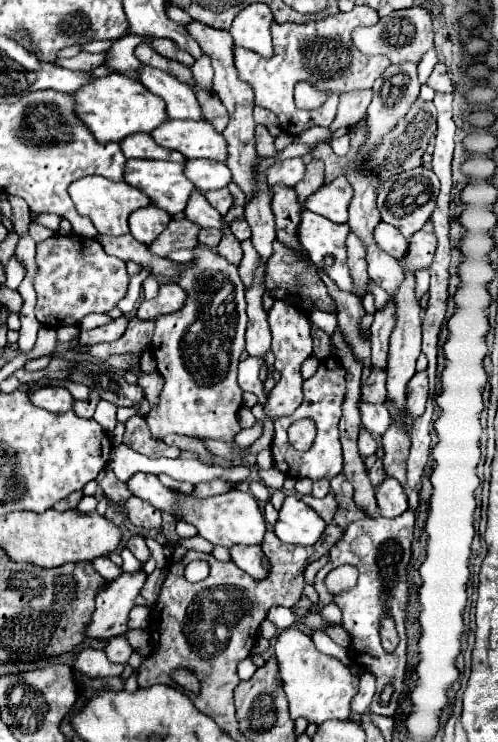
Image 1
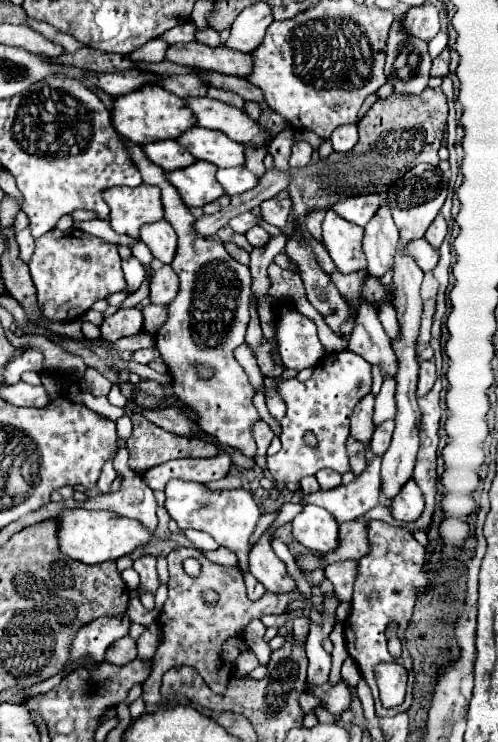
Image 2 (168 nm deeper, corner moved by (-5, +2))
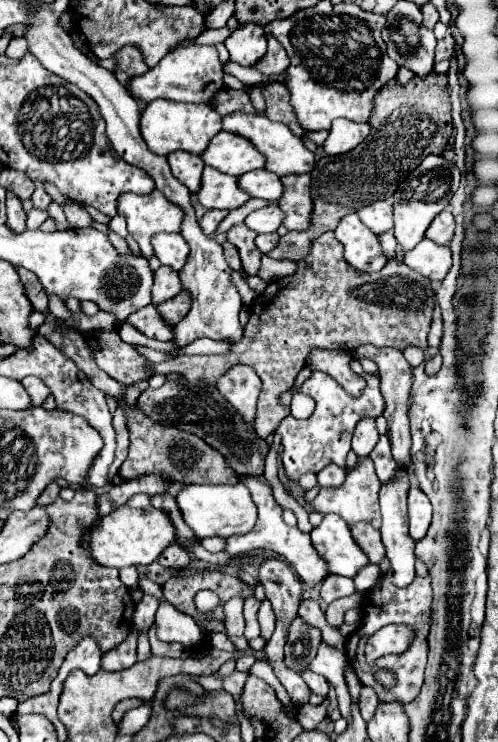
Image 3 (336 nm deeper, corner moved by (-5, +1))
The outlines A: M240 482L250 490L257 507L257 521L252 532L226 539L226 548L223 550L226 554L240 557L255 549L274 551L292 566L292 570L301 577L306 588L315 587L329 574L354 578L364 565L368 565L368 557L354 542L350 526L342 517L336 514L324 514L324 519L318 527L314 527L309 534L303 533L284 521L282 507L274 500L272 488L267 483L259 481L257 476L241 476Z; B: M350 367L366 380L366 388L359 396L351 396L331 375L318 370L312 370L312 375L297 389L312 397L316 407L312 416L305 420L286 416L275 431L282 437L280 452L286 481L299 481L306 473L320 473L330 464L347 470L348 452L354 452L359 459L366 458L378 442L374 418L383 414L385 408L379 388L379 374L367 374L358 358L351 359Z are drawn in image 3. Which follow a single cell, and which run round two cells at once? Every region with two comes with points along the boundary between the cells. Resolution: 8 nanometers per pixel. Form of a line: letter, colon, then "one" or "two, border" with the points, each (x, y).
A: two, border (309, 534), (311, 545), (329, 573)
B: two, border (373, 418), (365, 415), (356, 423), (350, 439), (351, 451)

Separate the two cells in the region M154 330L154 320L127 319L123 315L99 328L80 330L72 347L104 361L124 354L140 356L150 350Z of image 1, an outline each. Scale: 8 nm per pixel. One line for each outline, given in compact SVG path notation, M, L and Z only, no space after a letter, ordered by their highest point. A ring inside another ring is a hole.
M123 315L120 318L115 318L108 324L99 326L99 328L80 330L77 343L84 348L99 343L114 342L123 335L127 329L128 322L129 319Z
M133 317L129 319L127 329L121 337L114 342L99 343L92 346L82 347L77 341L72 347L75 351L84 351L98 360L108 360L111 356L131 354L140 356L149 351L152 343L152 335L155 330L154 320L138 320Z

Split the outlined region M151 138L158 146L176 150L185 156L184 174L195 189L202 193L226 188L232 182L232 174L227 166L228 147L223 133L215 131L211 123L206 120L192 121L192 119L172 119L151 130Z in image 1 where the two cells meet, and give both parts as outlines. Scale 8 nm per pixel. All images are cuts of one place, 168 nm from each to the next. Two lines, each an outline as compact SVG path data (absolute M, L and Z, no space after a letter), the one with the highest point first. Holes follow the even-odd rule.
M172 119L151 130L151 138L158 146L176 150L189 158L205 158L211 161L226 162L227 141L223 133L215 131L206 120Z
M185 159L184 174L192 185L195 185L195 189L202 193L226 188L232 182L227 163L211 159Z

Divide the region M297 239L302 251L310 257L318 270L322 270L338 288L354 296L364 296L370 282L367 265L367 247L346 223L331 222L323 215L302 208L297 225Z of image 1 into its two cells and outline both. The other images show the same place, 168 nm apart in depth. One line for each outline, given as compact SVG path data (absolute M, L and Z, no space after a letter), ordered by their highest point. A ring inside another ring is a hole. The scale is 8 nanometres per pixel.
M304 208L301 210L300 222L297 225L297 239L302 251L310 257L315 267L322 270L338 288L361 297L360 289L353 283L351 271L348 270L348 232L350 232L350 226L346 223L331 222L323 215L315 214Z
M354 230L348 232L347 251L348 270L351 271L352 281L360 289L361 296L364 296L368 292L367 282L370 282L366 259L367 247L360 241Z

